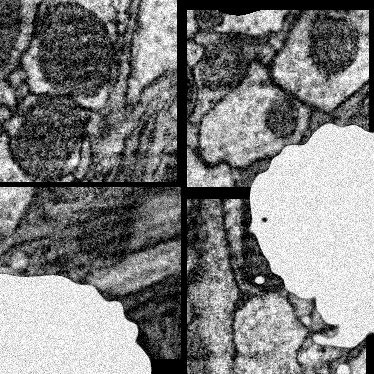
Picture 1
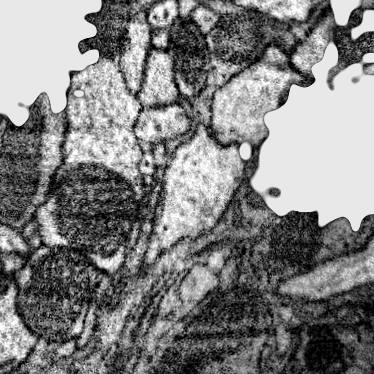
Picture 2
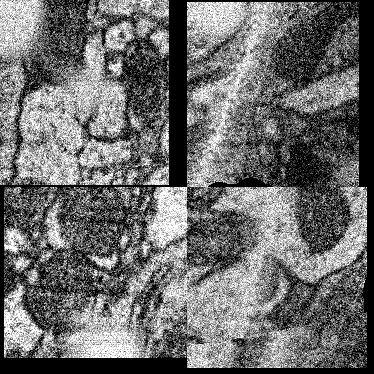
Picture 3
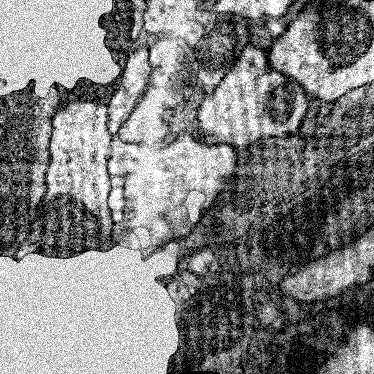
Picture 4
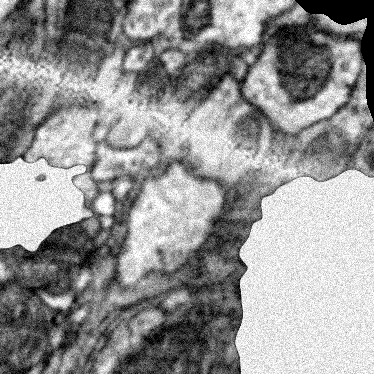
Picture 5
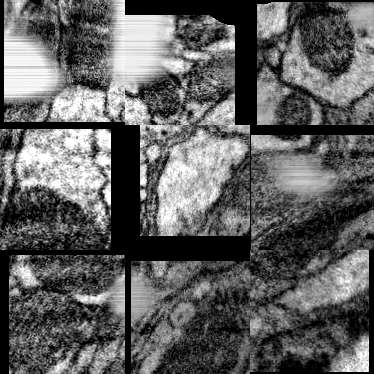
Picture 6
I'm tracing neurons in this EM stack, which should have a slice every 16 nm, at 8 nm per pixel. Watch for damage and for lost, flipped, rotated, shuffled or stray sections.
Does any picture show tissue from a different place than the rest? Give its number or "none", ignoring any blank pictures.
none

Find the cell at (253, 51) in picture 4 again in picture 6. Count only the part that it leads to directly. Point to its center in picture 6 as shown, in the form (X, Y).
(268, 113)

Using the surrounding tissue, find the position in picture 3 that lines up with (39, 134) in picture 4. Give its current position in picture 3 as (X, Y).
(7, 113)

